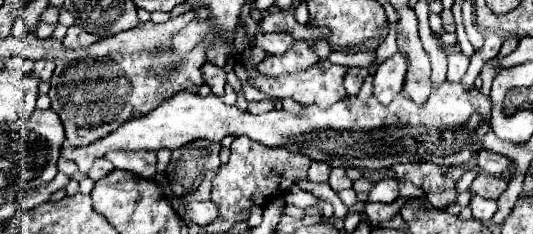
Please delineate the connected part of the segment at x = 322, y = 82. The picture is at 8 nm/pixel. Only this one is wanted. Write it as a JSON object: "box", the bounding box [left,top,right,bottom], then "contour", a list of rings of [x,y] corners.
{"box":[254,61,346,107],"contour":[[[318,61],[310,67],[310,71],[302,71],[300,75],[280,77],[280,79],[264,79],[258,71],[254,71],[256,87],[264,91],[268,97],[290,97],[298,103],[316,103],[320,107],[330,107],[338,99],[346,95],[342,77],[346,67],[332,65],[328,61]]]}

